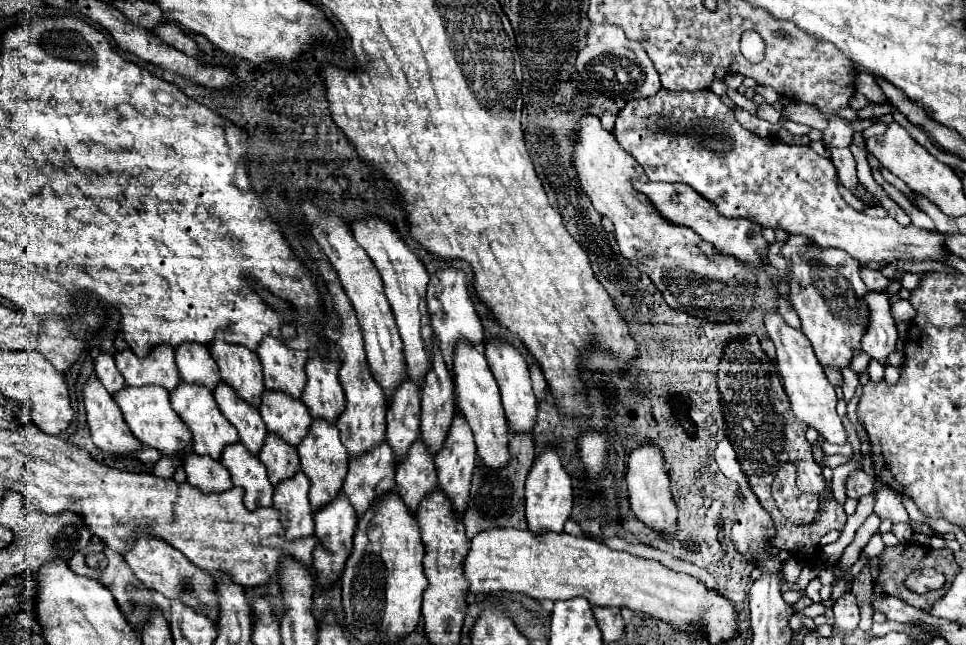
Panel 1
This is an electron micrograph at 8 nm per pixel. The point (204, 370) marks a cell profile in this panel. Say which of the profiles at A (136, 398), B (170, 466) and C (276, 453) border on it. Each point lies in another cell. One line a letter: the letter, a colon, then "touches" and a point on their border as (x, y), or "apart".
A: apart
B: apart
C: apart

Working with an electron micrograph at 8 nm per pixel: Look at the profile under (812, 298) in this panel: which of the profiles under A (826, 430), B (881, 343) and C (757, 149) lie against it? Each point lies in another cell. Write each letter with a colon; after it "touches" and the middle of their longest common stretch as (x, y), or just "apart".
A: touches (811, 345)
B: touches (867, 318)
C: touches (827, 246)

